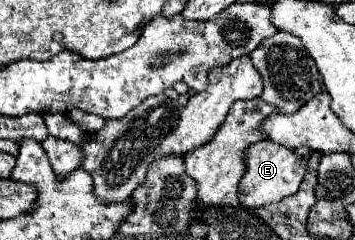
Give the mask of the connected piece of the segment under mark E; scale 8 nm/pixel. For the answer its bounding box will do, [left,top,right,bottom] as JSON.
[238,140,310,208]

